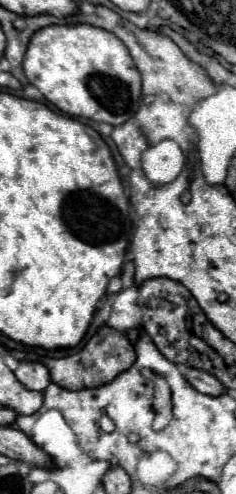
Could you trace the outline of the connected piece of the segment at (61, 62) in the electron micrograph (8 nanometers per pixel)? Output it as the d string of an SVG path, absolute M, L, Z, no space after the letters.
M51 24L37 30L27 46L23 70L47 100L69 116L119 126L141 104L141 76L127 46L113 32L91 24Z

